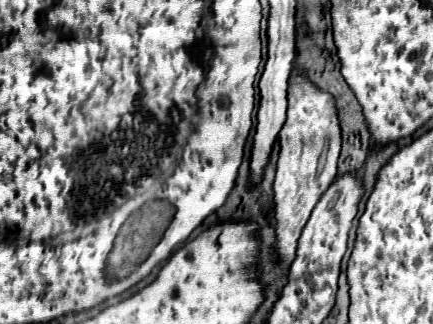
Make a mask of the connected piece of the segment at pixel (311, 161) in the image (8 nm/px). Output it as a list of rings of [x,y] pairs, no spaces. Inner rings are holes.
[[[293,72],[289,78],[287,100],[287,120],[279,134],[281,152],[273,182],[273,212],[277,220],[275,254],[285,268],[289,268],[295,258],[297,240],[315,208],[315,202],[319,202],[323,190],[327,190],[331,180],[337,176],[337,158],[341,152],[341,128],[331,94],[319,90],[307,76]]]

